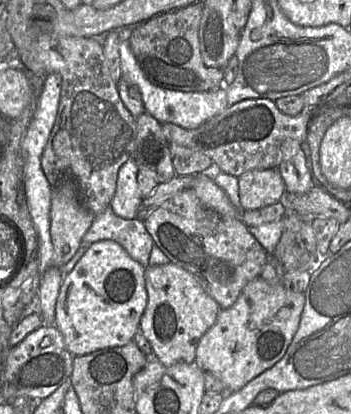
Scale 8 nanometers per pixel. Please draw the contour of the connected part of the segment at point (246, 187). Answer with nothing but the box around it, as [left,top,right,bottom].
[238,168,285,210]

